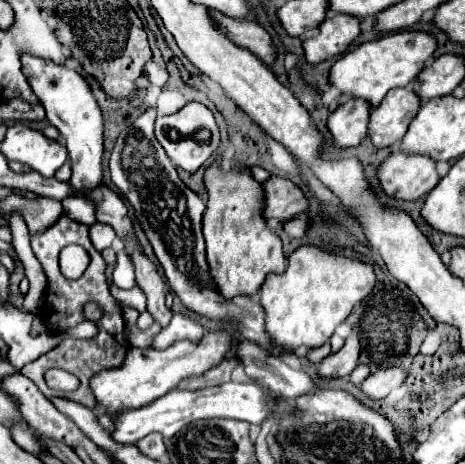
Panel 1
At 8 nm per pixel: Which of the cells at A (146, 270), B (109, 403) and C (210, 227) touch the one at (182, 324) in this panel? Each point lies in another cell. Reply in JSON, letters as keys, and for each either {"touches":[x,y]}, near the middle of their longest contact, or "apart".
{"A":{"touches":[169,321]},"B":{"touches":[179,341]},"C":"apart"}

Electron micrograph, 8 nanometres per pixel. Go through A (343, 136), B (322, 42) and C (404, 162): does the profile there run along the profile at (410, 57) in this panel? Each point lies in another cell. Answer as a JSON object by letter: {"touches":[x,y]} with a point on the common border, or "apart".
{"A":{"touches":[363,100]},"B":{"touches":[344,52]},"C":"apart"}

